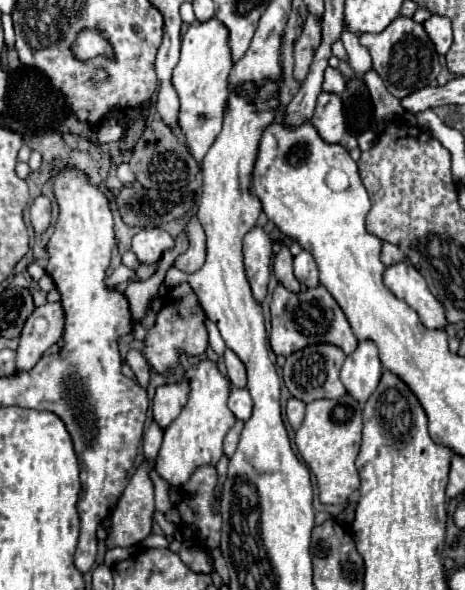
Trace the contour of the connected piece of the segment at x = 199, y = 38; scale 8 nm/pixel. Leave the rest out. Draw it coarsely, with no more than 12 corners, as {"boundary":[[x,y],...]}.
{"boundary":[[194,22],[172,86],[200,162],[222,130],[228,30]]}

